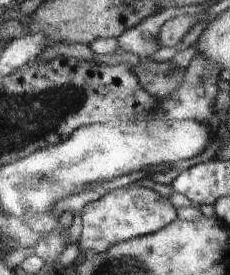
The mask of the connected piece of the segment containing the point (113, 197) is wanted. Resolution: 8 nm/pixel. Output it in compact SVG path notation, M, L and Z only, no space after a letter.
M132 185L110 190L102 198L88 202L79 215L82 217L82 232L76 245L86 259L98 257L121 241L154 233L178 218L177 210L166 195L161 196L152 188Z

